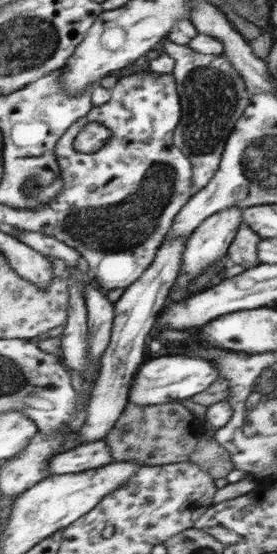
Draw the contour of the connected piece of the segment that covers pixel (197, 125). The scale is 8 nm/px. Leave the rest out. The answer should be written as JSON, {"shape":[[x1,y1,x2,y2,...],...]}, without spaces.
{"shape":[[170,39,163,40,164,53,175,60,172,76,177,79,179,101,183,116,174,131,173,143,194,164,193,187,197,191,206,187,218,172,230,137,238,120,246,111,253,92,247,88,242,74,223,54,204,54]]}

